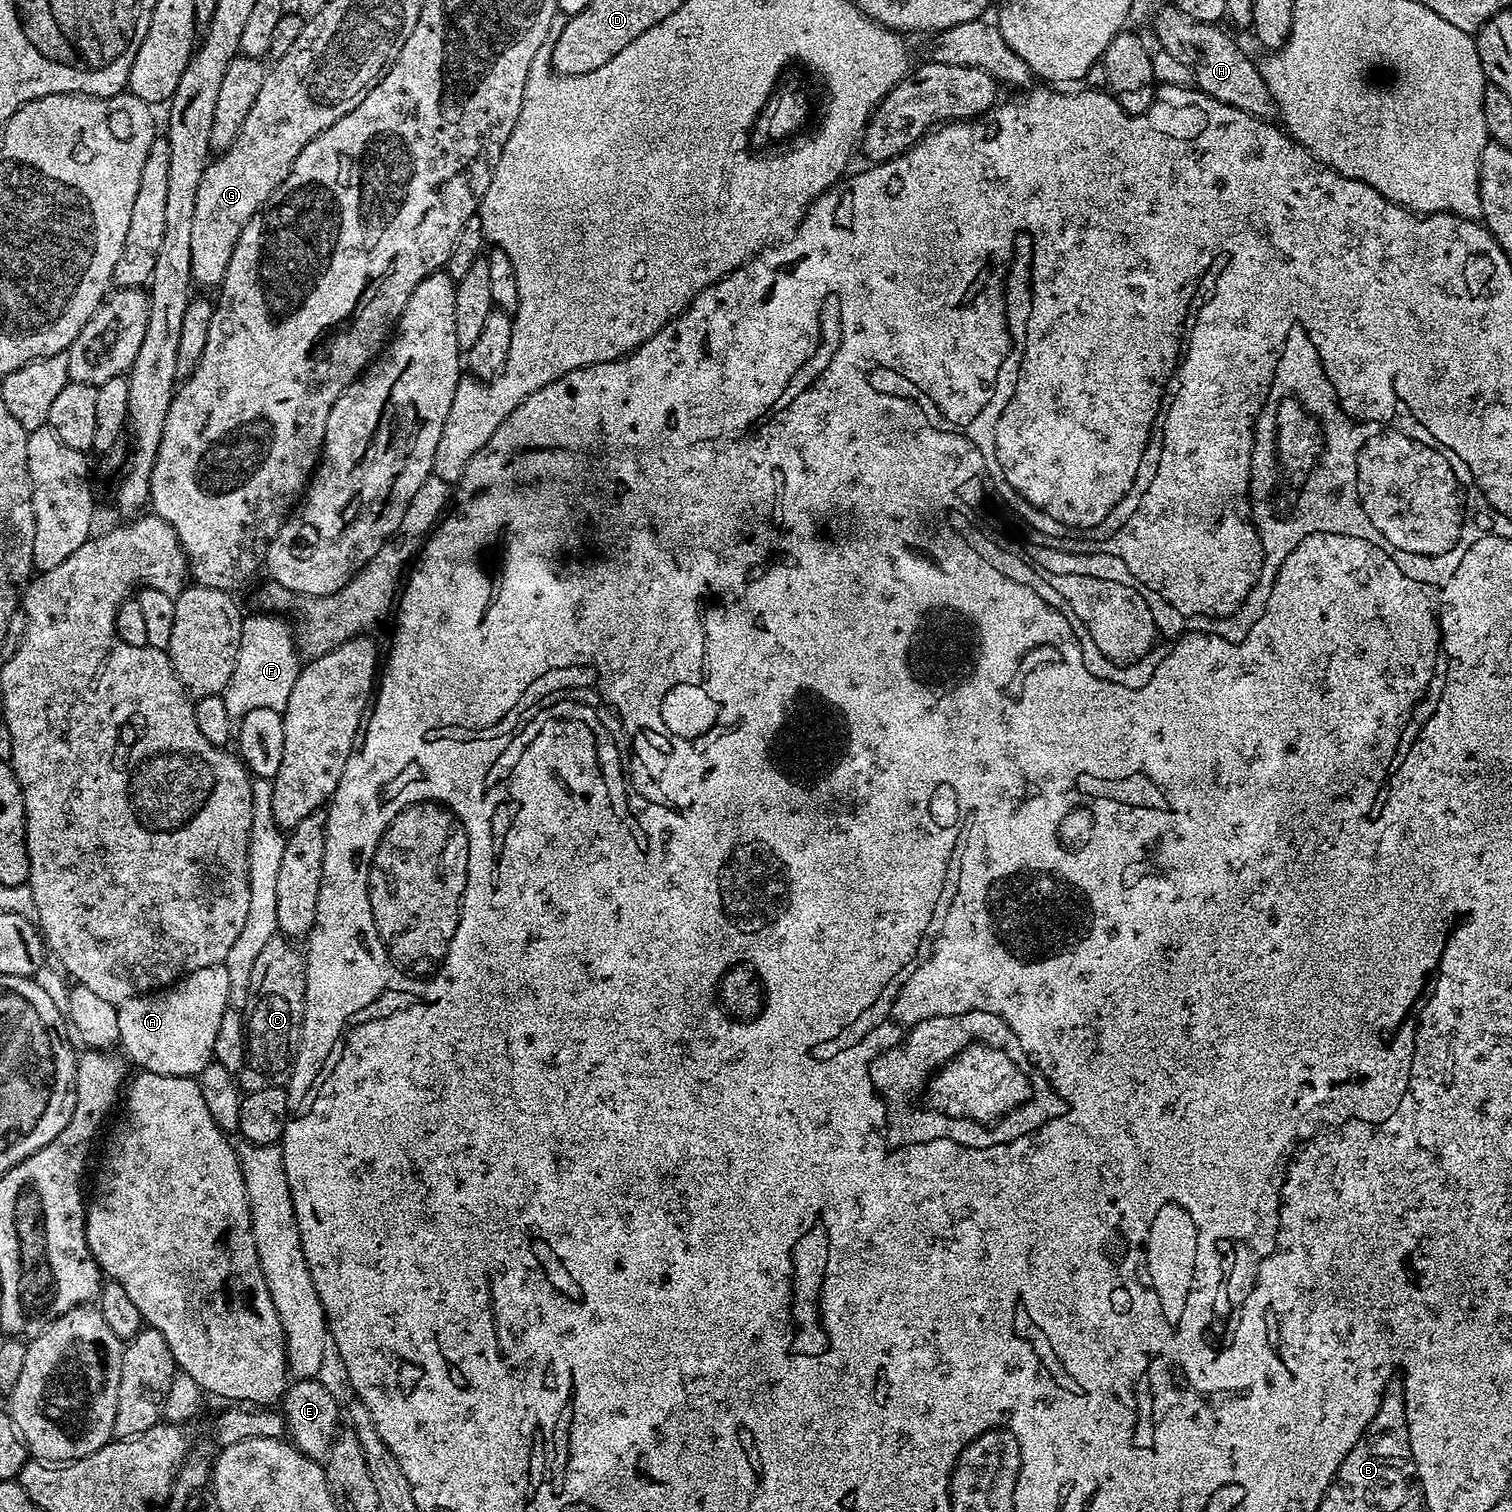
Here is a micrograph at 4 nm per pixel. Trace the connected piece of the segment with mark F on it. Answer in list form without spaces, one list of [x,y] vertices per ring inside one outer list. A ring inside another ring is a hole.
[[[260,614],[244,616],[242,642],[238,642],[238,658],[234,662],[234,674],[222,693],[226,711],[233,722],[239,722],[250,710],[265,708],[283,713],[290,702],[290,690],[302,667],[302,656],[294,635],[294,628],[283,615]]]

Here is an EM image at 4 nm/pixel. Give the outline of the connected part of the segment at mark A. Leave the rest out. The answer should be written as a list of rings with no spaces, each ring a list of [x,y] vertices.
[[[215,964],[194,970],[166,988],[122,1001],[117,1016],[123,1055],[146,1072],[198,1077],[214,1060],[214,1038],[218,1038],[222,1014],[229,1011],[229,994],[230,974],[226,974],[223,964]]]

